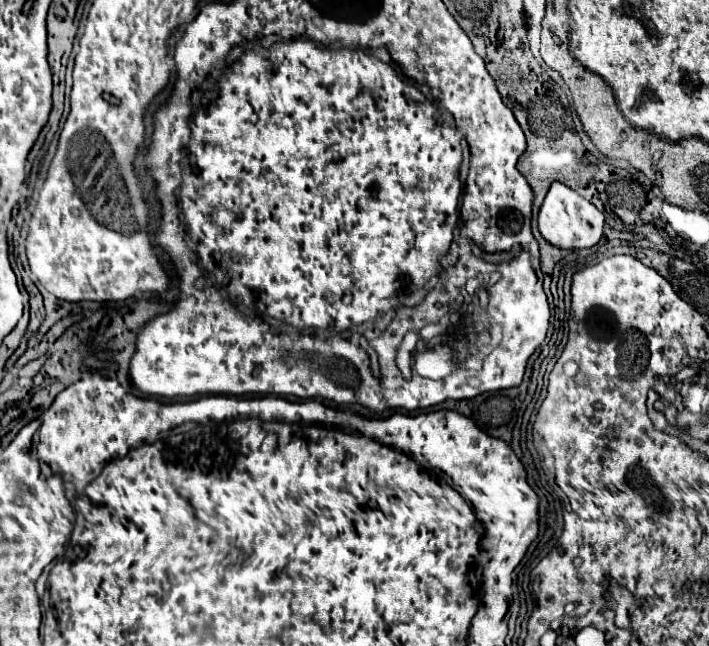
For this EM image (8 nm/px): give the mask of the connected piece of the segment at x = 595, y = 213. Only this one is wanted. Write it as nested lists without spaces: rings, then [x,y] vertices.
[[[553,183],[541,209],[539,209],[539,231],[545,241],[549,241],[555,247],[561,249],[583,249],[583,247],[593,247],[601,237],[603,237],[603,225],[605,217],[603,213],[583,199],[579,193],[569,189],[563,183]]]

